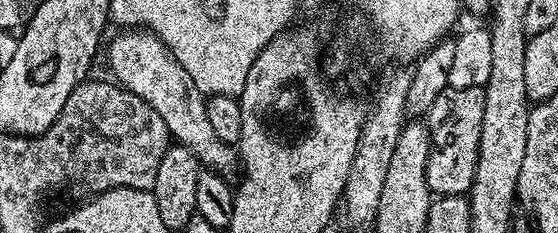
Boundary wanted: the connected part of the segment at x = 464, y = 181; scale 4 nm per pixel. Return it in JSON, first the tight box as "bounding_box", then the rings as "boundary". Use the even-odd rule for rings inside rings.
{"bounding_box":[426,86,484,195],"boundary":[[[447,86],[434,100],[426,115],[430,136],[430,156],[426,160],[426,180],[433,195],[467,195],[478,164],[478,144],[482,136],[484,87],[454,88]]]}

